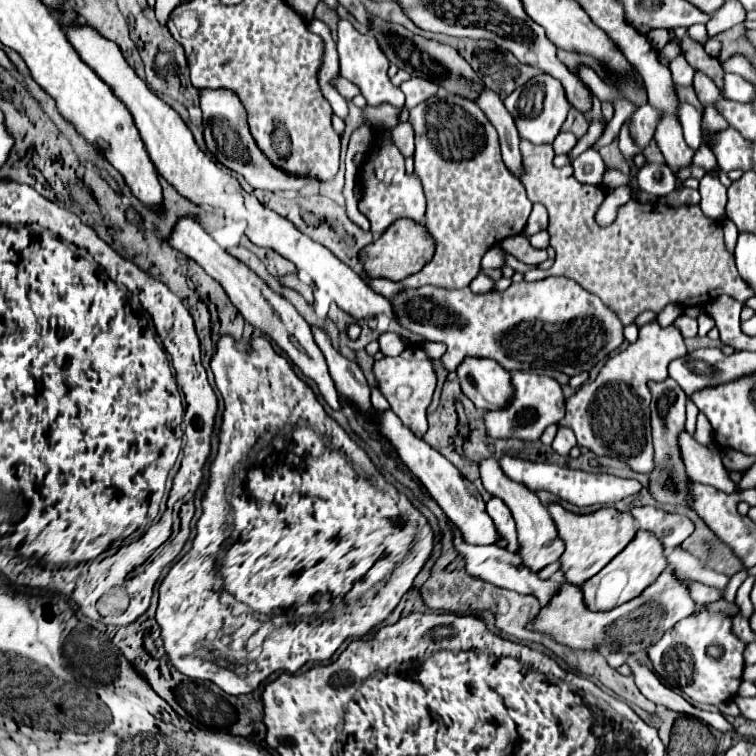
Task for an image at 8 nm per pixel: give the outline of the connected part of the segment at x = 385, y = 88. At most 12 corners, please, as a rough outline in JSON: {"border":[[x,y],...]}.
{"border":[[339,20],[339,72],[367,104],[405,104],[373,34]]}

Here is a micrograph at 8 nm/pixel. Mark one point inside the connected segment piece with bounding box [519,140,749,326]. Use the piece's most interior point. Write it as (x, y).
(651, 256)

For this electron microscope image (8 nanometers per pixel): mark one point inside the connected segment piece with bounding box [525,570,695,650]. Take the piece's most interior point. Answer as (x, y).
(566, 619)

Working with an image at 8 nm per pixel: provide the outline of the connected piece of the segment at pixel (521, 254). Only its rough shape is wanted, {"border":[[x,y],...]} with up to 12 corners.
{"border":[[522,235],[507,237],[503,250],[525,264],[539,265],[547,250]]}

